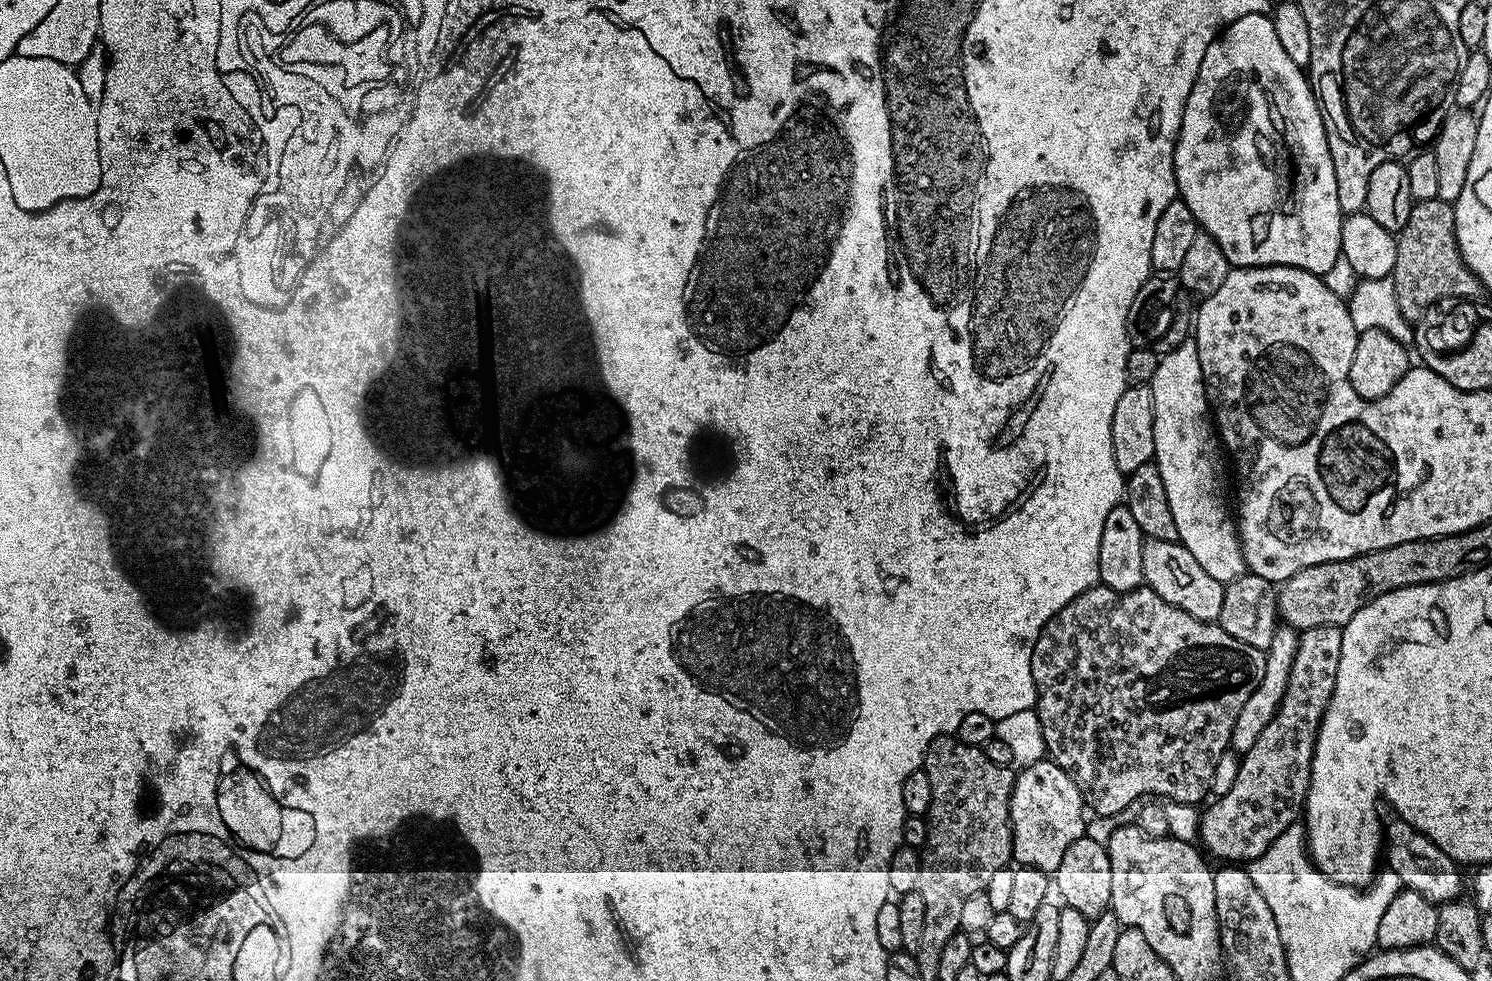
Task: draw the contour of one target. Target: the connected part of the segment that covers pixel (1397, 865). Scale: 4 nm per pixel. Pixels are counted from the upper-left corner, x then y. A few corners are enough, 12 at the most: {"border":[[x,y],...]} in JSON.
{"border":[[1403,818],[1386,824],[1386,864],[1404,888],[1449,904],[1461,865]]}

